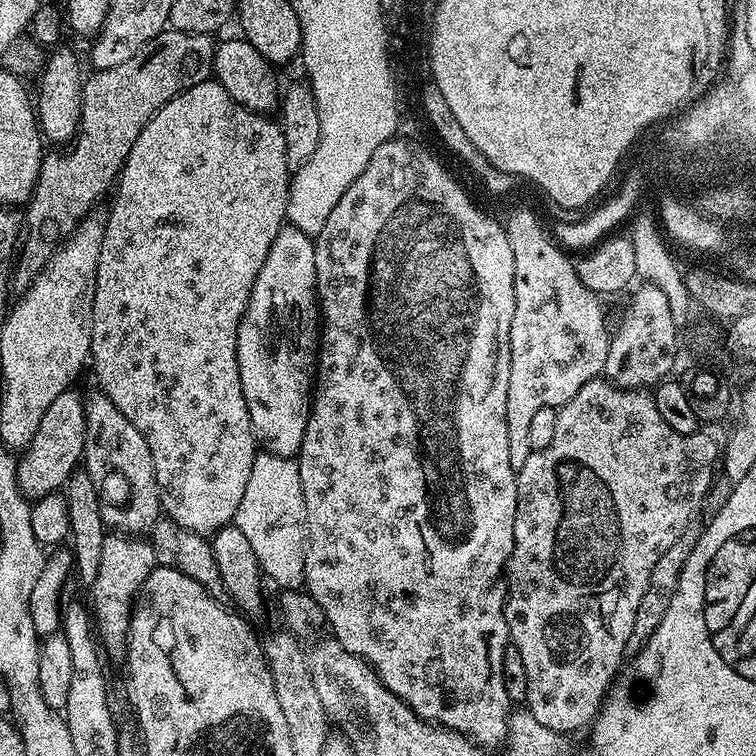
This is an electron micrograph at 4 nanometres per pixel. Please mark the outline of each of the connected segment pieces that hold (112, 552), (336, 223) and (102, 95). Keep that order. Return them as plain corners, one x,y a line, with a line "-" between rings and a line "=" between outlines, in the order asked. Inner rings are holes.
108,534
102,546
102,562
98,562
98,578
91,581
92,600
90,615
103,651
112,656
123,657
128,643
128,627
132,610
140,595
140,587
158,567
151,539
139,535
=
400,139
382,142
374,150
370,166
350,182
350,190
338,198
338,206
326,218
322,234
314,237
316,294
322,327
318,332
312,413
298,453
308,523
303,587
322,606
336,643
350,654
361,656
376,671
386,690
410,706
416,716
427,723
461,732
485,750
499,749
508,738
510,715
502,674
504,651
510,647
504,597
518,502
517,469
510,466
510,438
506,438
510,322
514,318
514,250
510,250
510,238
501,221
499,224
494,217
487,216
426,149
=
165,30
159,32
134,58
126,58
122,66
114,66
103,70
93,71
84,81
84,93
82,98
82,114
80,125
74,139
71,141
70,149
60,150
57,156
45,155
40,162
40,177
34,186
32,196
26,205
28,211
28,224
26,220
26,235
22,240
22,251
14,264
14,280
20,286
27,286
36,279
40,271
48,265
49,258
53,252
60,247
62,238
71,236
77,224
97,207
96,204
104,196
104,191
111,189
117,183
120,169
124,166
124,159
130,154
138,134
150,122
150,118
170,98
182,94
190,86
201,84
209,79
214,72
214,61
216,59
216,44
211,35
203,36
193,32
177,32

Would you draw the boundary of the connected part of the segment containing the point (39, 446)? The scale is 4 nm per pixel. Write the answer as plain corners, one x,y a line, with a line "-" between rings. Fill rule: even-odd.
76,390
58,394
58,398
50,402
49,409
42,416
42,422
38,422
38,430
32,436
32,441
23,449
21,456
24,457
19,457
16,465
16,482
25,496
35,498
61,491
72,477
72,473
81,467
84,458
84,436
87,434
85,403
85,397
80,397

